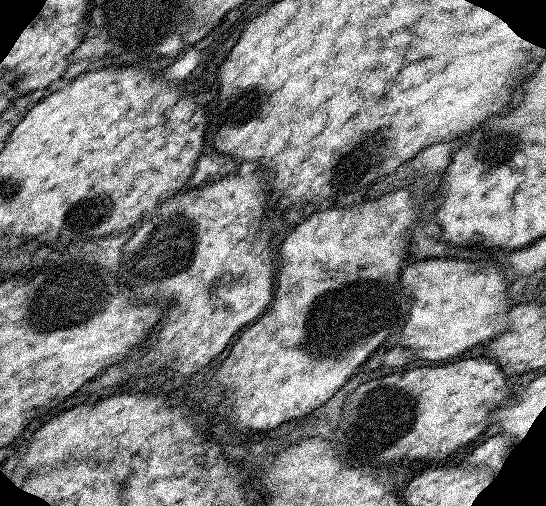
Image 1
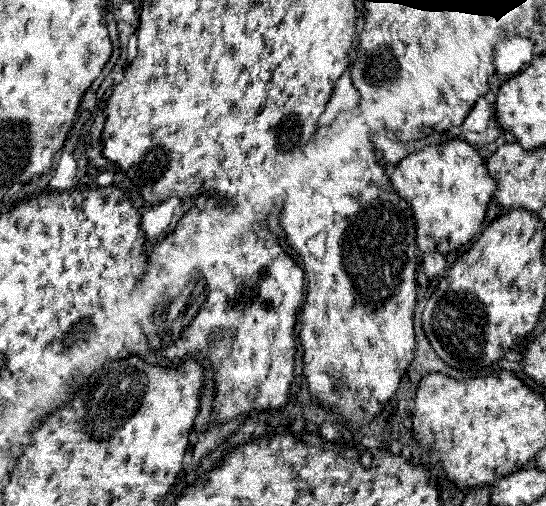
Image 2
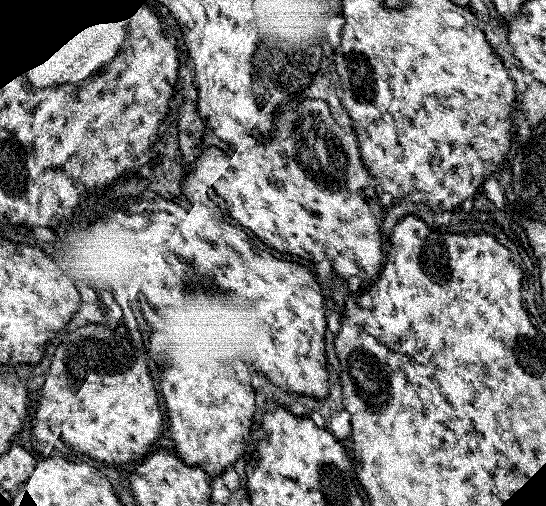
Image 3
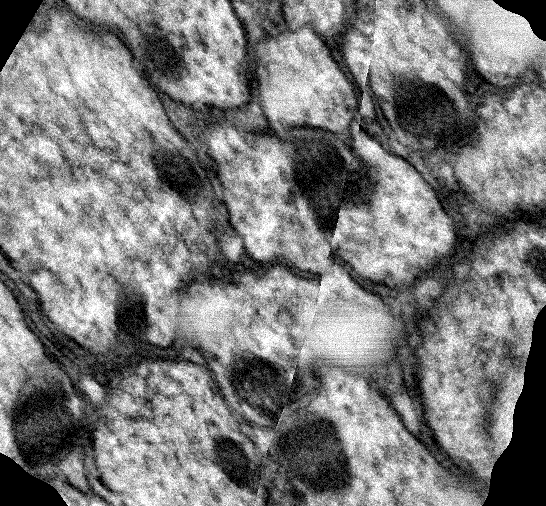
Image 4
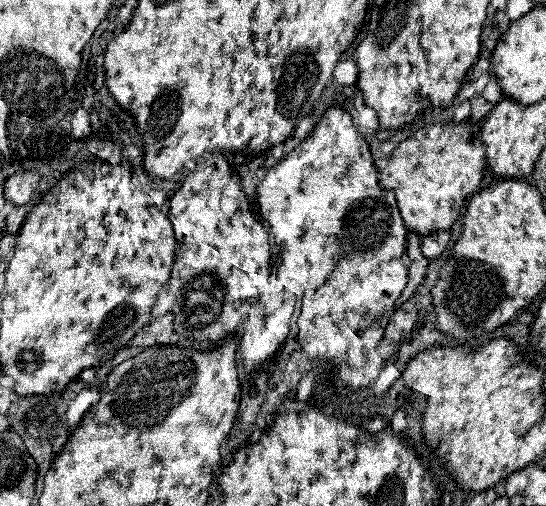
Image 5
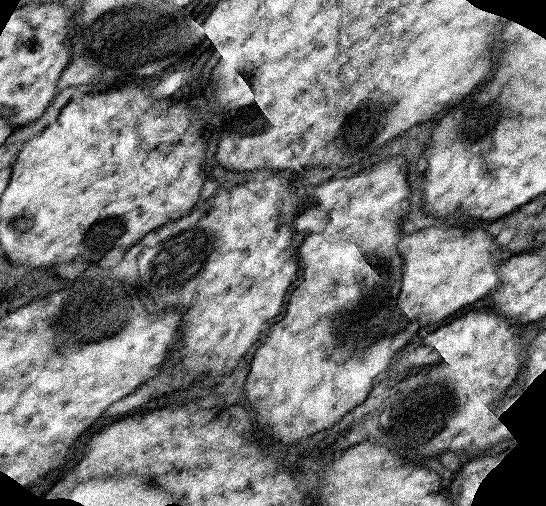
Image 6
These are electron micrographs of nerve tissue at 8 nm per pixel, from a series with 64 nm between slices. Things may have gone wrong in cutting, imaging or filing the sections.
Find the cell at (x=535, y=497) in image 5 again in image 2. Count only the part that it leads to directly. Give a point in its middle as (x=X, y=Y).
(x=524, y=487)

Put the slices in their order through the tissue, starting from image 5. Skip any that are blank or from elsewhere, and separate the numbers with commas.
5, 3, 6, 4, 1, 2

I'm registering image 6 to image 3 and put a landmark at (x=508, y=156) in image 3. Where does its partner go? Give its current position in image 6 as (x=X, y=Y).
(x=140, y=81)

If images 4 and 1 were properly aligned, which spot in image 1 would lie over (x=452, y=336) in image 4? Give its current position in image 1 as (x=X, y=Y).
(x=160, y=420)

